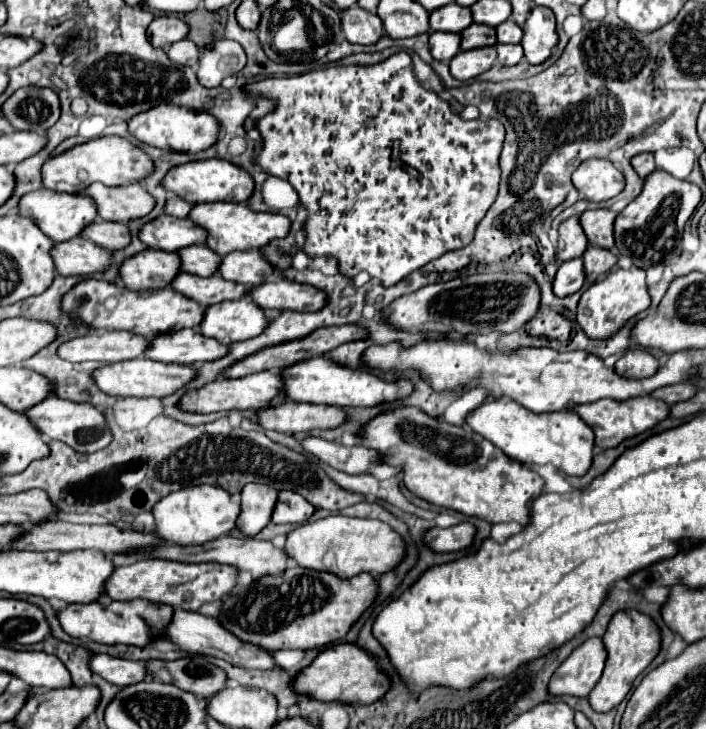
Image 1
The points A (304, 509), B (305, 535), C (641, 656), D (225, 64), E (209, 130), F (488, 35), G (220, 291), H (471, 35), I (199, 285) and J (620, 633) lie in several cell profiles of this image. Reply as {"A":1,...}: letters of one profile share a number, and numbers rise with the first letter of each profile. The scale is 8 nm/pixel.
{"A":1,"B":2,"C":3,"D":4,"E":5,"F":6,"G":7,"H":6,"I":7,"J":3}

